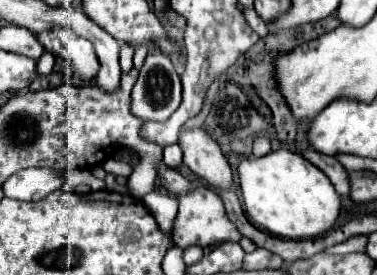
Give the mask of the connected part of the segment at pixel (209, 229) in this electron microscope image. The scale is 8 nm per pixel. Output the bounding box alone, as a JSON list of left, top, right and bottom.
[173,186,241,248]

